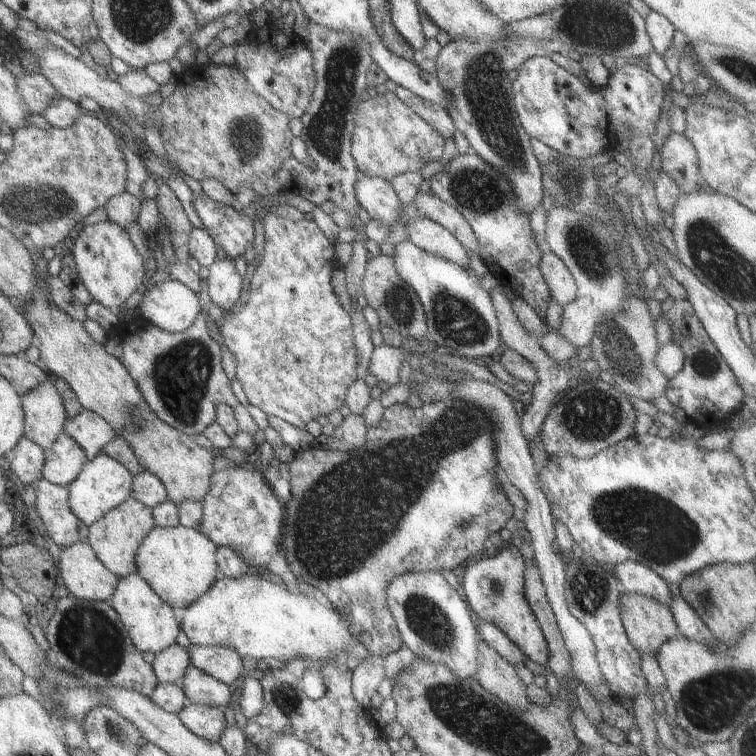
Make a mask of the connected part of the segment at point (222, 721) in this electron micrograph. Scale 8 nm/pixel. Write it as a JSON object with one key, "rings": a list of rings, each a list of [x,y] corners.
{"rings":[[[190,704],[177,715],[188,730],[212,742],[218,743],[227,727],[224,710],[220,707]]]}

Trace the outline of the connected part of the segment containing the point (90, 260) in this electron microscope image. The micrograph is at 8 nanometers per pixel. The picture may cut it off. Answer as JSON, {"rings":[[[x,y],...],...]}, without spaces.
{"rings":[[[115,222],[86,225],[80,233],[73,234],[74,245],[70,251],[80,280],[91,294],[91,298],[115,311],[136,290],[142,290],[145,275],[145,262],[130,240],[124,227]]]}

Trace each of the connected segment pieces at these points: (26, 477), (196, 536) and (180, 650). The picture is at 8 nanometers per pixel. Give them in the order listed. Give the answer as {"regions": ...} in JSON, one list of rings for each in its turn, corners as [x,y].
{"regions":[[[[23,436],[8,454],[6,462],[24,484],[33,484],[42,476],[44,459],[45,450]]],[[[180,524],[175,527],[155,526],[137,548],[136,572],[166,604],[186,608],[218,578],[216,549],[217,546],[196,528]]],[[[178,643],[157,652],[152,662],[153,671],[159,683],[180,682],[190,665],[189,649],[185,649]]]]}

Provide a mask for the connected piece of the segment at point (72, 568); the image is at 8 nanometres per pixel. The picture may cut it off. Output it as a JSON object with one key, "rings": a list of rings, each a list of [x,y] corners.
{"rings":[[[85,541],[63,547],[58,556],[58,570],[70,596],[89,601],[108,601],[119,577],[112,574]]]}

